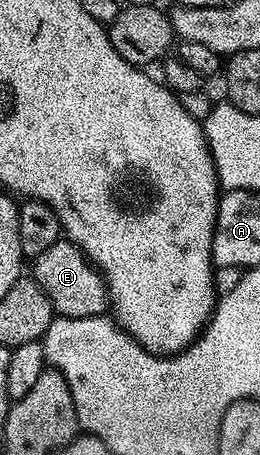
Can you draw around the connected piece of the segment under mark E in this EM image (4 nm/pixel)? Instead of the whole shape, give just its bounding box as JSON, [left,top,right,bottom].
[30,238,109,318]

